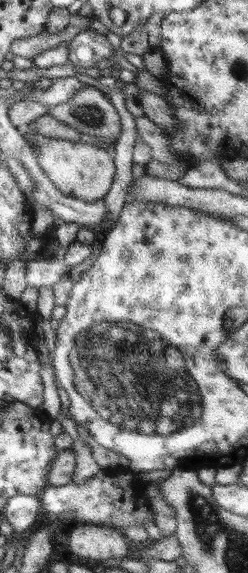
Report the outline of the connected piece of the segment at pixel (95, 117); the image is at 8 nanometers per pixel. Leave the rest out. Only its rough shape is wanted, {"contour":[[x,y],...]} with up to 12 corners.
{"contour":[[89,80],[46,114],[95,138],[118,140],[120,115]]}

